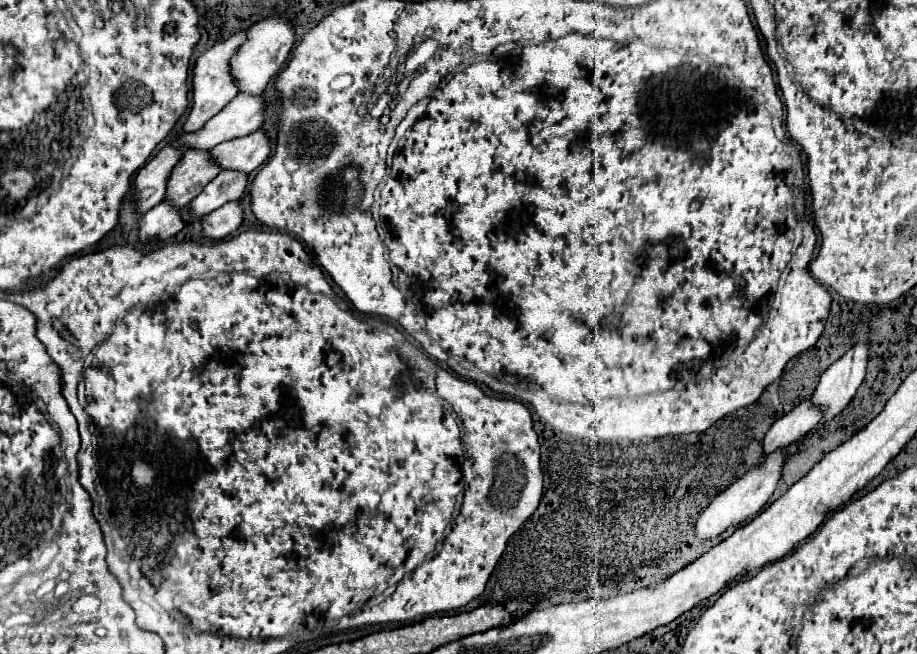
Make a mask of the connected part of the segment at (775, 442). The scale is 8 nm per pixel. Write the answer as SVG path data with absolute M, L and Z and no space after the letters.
M809 399L795 405L795 409L791 413L777 419L771 425L771 429L767 431L767 435L763 439L763 457L771 455L773 451L777 451L781 447L795 443L801 435L809 433L809 429L815 427L819 419L821 419L821 411L817 411L817 407L813 407Z

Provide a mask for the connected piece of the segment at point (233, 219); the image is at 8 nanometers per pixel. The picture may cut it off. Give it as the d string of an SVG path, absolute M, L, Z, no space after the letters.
M231 201L227 205L211 211L209 215L201 217L201 231L205 233L205 237L219 241L219 239L231 235L233 231L237 231L241 221L243 221L243 211L235 201Z

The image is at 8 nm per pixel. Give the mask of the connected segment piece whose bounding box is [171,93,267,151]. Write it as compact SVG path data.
M237 95L227 107L223 107L201 131L181 133L171 145L187 149L213 149L223 141L245 137L257 131L265 119L265 103L259 95Z

